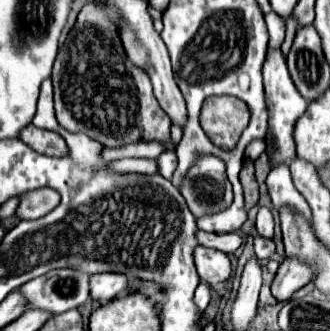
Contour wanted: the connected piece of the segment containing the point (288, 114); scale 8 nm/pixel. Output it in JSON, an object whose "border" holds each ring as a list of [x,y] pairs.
{"border":[[[268,51],[262,75],[264,75],[264,89],[266,89],[266,105],[268,105],[268,135],[272,137],[272,143],[268,143],[268,147],[274,147],[270,151],[272,167],[290,165],[296,159],[294,127],[296,127],[296,121],[300,119],[300,115],[304,115],[308,101],[304,101],[304,97],[300,97],[300,93],[296,93],[296,87],[290,79],[286,61],[280,51]]]}

